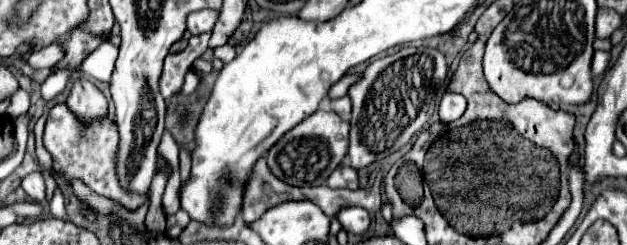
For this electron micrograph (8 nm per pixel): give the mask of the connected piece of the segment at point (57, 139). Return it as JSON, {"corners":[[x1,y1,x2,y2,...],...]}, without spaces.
{"corners":[[56,103,50,109,50,113,48,113,46,129,44,129,44,145,46,145,48,153,54,157,54,163,52,163,54,171,62,173,66,181,80,179,92,191,96,191,98,195,116,199,126,209,134,211,134,209,138,209,146,201,146,197,132,197,124,189,120,189,120,185,116,181,116,173,114,173,116,141,118,141,116,125,110,123,110,119,104,119,100,125,96,125,96,129,84,129,76,121,76,117,72,117,72,113,68,113,64,103]]}

